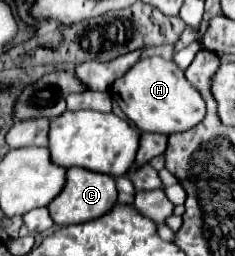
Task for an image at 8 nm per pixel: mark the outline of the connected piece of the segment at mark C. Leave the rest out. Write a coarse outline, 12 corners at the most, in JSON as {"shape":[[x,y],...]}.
{"shape":[[69,168],[47,206],[55,224],[99,218],[117,202],[111,176]]}

